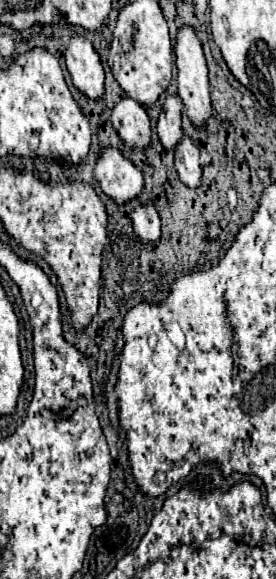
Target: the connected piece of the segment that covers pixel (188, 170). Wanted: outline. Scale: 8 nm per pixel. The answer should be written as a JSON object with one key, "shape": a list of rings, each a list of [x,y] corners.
{"shape":[[[182,136],[182,140],[174,150],[174,160],[176,160],[180,182],[188,188],[198,188],[202,184],[202,166],[200,166],[198,146],[190,138]]]}

